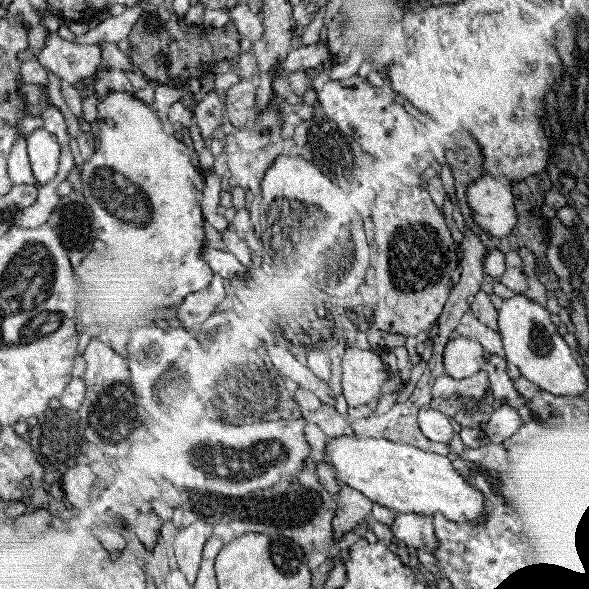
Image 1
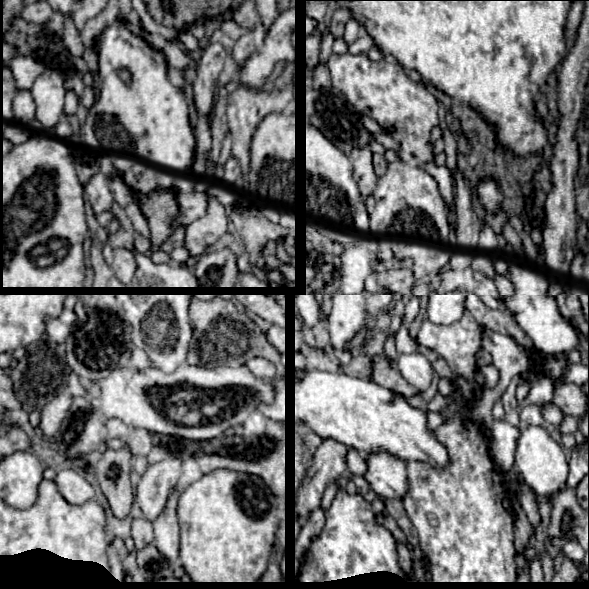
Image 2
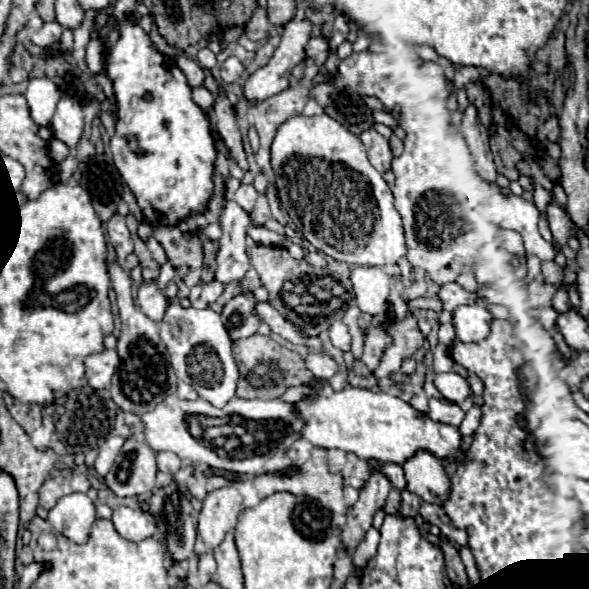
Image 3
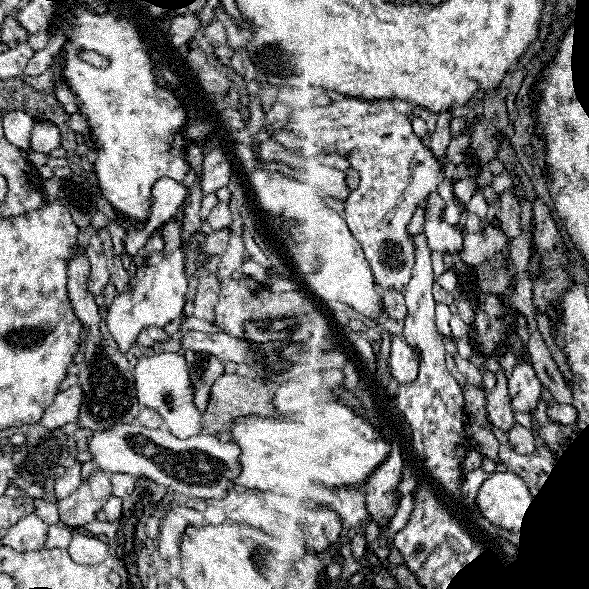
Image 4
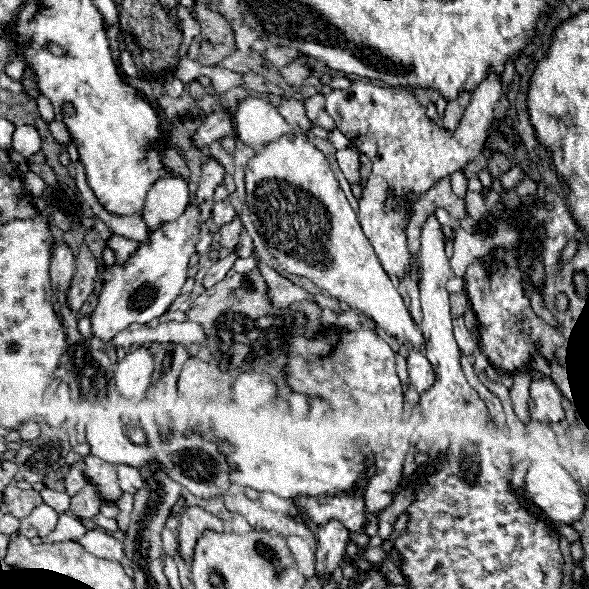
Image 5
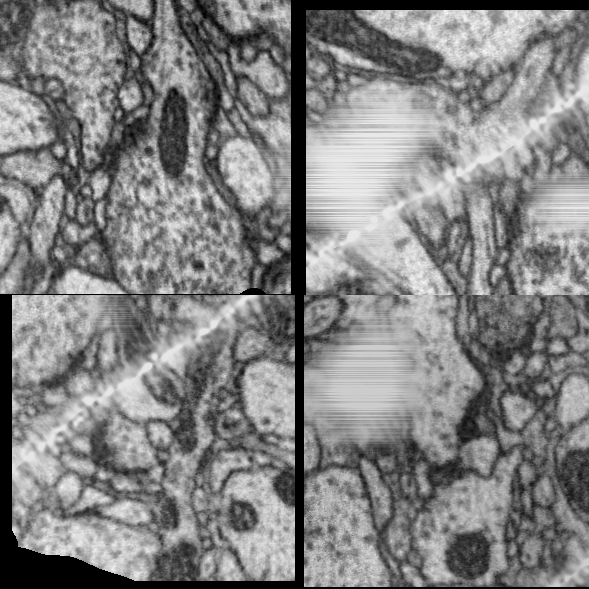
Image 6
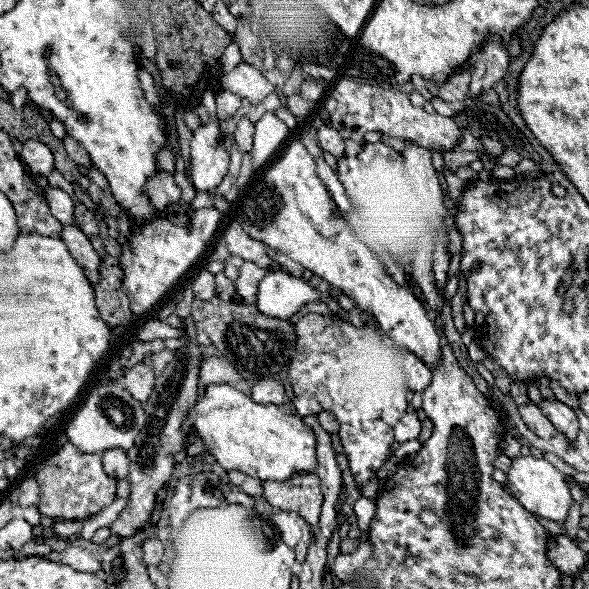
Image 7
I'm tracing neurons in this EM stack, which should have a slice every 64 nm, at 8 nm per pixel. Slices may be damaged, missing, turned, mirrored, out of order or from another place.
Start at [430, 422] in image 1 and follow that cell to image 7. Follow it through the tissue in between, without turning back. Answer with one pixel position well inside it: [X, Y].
[407, 429]

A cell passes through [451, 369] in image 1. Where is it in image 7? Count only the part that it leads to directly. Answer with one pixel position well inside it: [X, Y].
[418, 375]

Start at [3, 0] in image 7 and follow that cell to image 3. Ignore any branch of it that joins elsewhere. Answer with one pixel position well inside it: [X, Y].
[69, 13]

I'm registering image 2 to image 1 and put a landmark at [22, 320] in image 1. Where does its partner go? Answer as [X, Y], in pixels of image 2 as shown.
[33, 245]

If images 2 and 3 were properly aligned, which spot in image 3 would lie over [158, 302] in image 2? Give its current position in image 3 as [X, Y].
[200, 340]

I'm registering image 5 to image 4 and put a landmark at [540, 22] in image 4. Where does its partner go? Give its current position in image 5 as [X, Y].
[542, 26]

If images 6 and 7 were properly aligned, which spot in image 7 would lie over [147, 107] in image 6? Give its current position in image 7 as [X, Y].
[430, 438]

